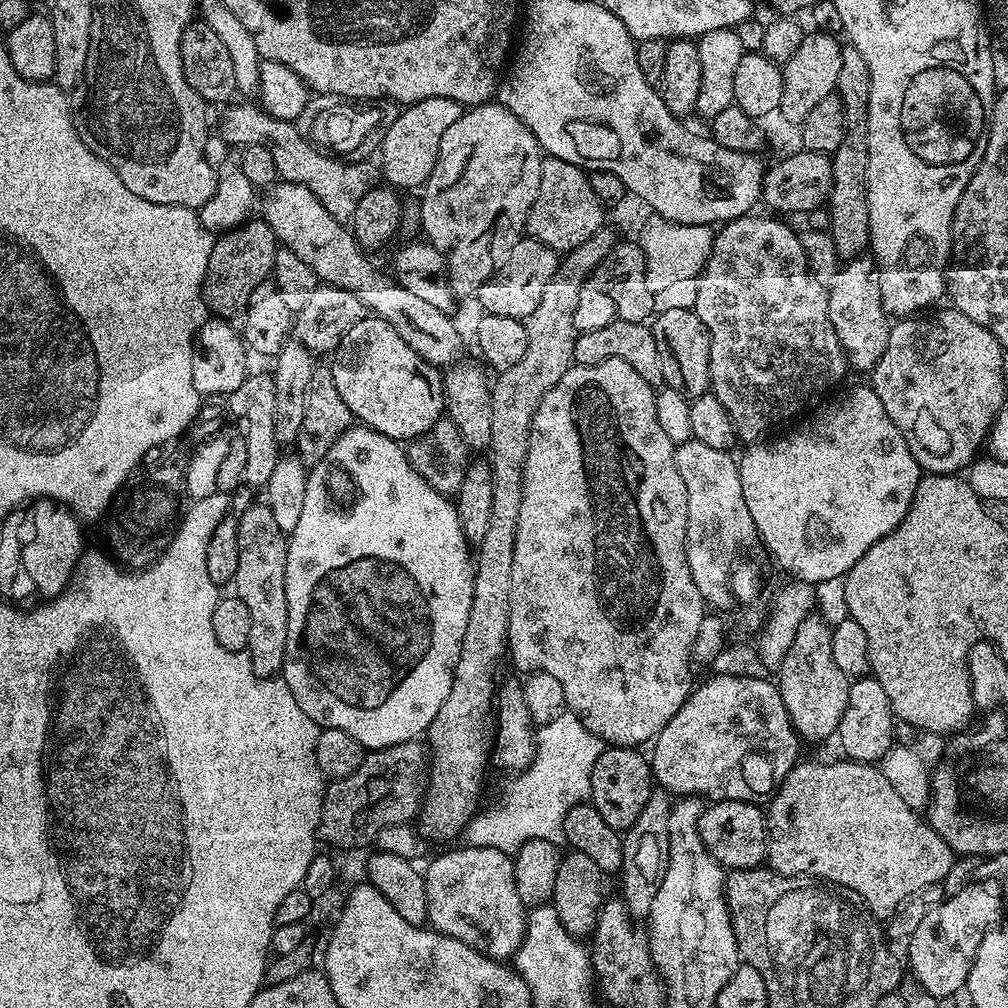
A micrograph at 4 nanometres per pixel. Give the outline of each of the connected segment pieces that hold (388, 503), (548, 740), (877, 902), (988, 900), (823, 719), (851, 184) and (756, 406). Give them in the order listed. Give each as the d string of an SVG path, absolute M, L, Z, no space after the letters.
M353 426L347 428L341 436L326 450L326 454L316 464L311 465L308 481L306 482L306 498L302 501L302 514L298 518L298 526L288 536L288 557L286 558L286 602L288 603L288 629L286 630L286 654L284 655L284 667L282 669L282 679L290 686L290 694L294 694L294 702L306 710L306 714L321 729L333 728L334 730L346 730L350 738L358 741L366 750L375 750L377 748L389 748L395 744L401 744L407 740L415 740L423 737L427 733L428 727L434 722L438 710L442 710L442 702L446 702L446 694L450 694L452 685L452 674L456 671L458 654L462 646L462 634L466 634L466 626L470 622L470 606L474 598L474 552L470 547L467 538L462 534L462 522L456 513L456 505L445 493L434 490L414 470L408 461L407 451L402 447L401 441L392 440L386 434L375 432L373 428L363 426Z
M570 711L565 712L550 722L539 725L534 732L536 738L536 756L530 767L523 772L513 775L512 780L504 788L500 801L493 808L477 811L471 822L464 827L462 840L470 848L493 848L509 854L515 854L527 840L549 840L557 846L565 843L564 823L566 810L585 803L592 794L592 771L594 762L598 762L602 751L602 742L580 719Z
M840 758L837 764L819 764L816 760L806 760L792 767L790 774L786 774L766 804L766 864L771 871L780 876L815 878L820 882L841 884L836 886L849 888L844 890L857 892L861 896L859 899L863 907L873 917L885 918L891 917L903 900L910 899L927 884L939 885L943 882L957 860L956 853L917 809L906 806L906 802L898 798L894 786L890 786L876 764L858 764L847 758Z
M981 879L968 884L958 894L945 895L942 900L941 904L934 905L928 913L921 915L918 928L910 938L906 964L912 967L911 979L926 986L930 994L947 998L967 985L970 966L978 954L982 938L1005 915L1006 897L995 880Z
M809 614L798 626L790 650L787 650L779 666L778 675L782 702L796 733L805 741L835 737L842 722L842 710L846 710L850 680L842 670L838 670L838 662L834 662L832 628L819 615Z
M848 46L842 54L842 70L836 83L840 104L844 108L844 137L832 157L832 189L826 201L830 216L829 233L834 250L841 261L847 262L865 255L870 234L868 205L868 103L870 102L870 70L866 58Z
M756 215L739 216L736 220L727 221L721 227L724 229L715 233L709 258L704 264L702 275L699 277L698 302L694 309L698 318L702 318L706 330L710 334L710 378L712 379L710 390L718 398L718 402L722 402L722 406L726 406L726 410L736 427L736 435L745 445L763 441L769 435L767 432L772 420L780 420L783 416L798 415L815 398L816 392L830 387L831 384L838 383L847 372L850 372L848 356L834 330L834 322L830 322L828 288L825 281L810 270L808 256L804 252L803 239L798 235L798 232L796 236L795 230L790 225L783 224L780 218L773 218L771 215L768 215L769 217Z

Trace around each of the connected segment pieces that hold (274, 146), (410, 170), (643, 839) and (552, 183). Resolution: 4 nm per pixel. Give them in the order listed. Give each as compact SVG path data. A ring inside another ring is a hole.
M232 102L223 110L220 116L220 136L228 144L237 144L241 149L246 146L266 146L274 158L276 175L281 181L306 186L330 214L341 222L351 221L354 210L362 198L371 188L377 187L378 168L375 163L364 161L349 162L347 159L335 160L327 156L312 141L307 140L296 129L295 123L282 118L274 118L264 111L263 107L252 102ZM377 176L377 180L376 180Z
M426 98L401 110L378 151L378 164L383 179L385 176L388 179L385 181L397 190L419 189L424 185L436 165L438 150L442 146L442 134L446 134L446 126L458 122L461 111L462 106L450 98Z
M659 786L653 787L650 798L646 798L646 806L642 806L642 814L623 833L624 853L622 866L618 873L620 879L619 895L628 907L628 915L633 918L647 917L650 906L654 906L654 898L658 895L658 886L662 886L662 878L666 878L666 866L670 858L670 814L674 797L672 793Z
M545 155L538 182L538 198L534 198L528 211L527 235L552 248L557 254L567 254L582 246L590 234L605 227L605 224L606 208L594 195L588 172L570 162L562 162L562 158Z

